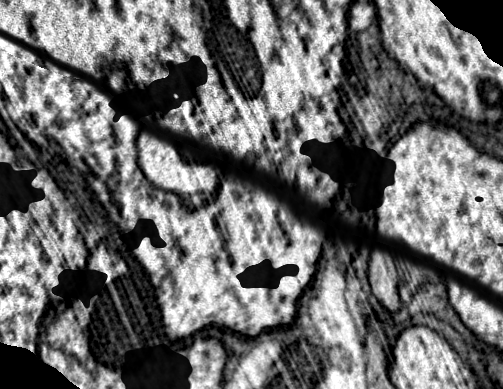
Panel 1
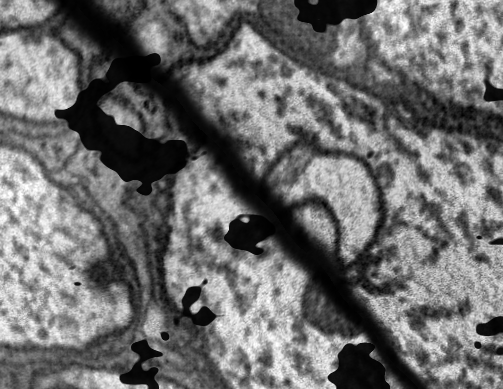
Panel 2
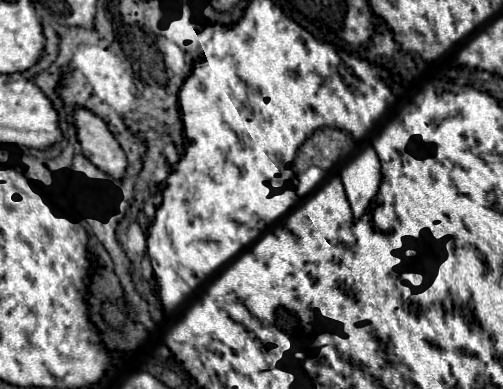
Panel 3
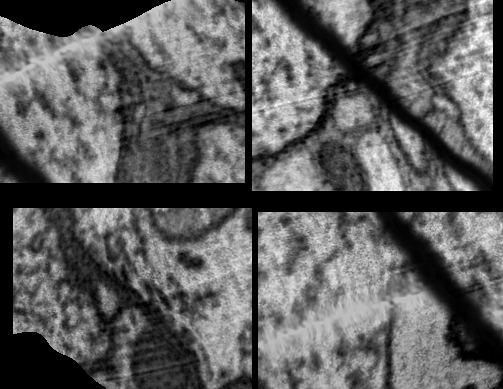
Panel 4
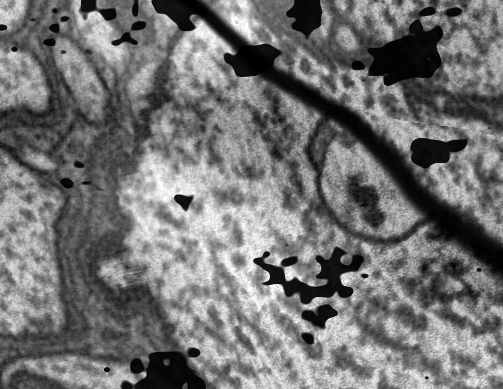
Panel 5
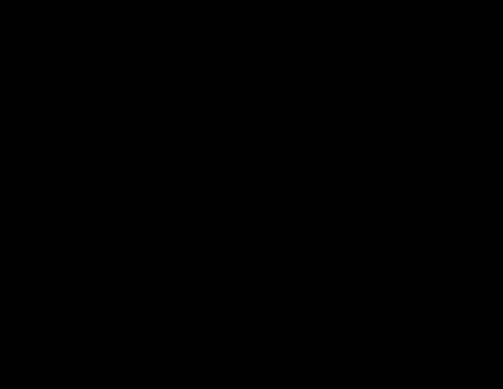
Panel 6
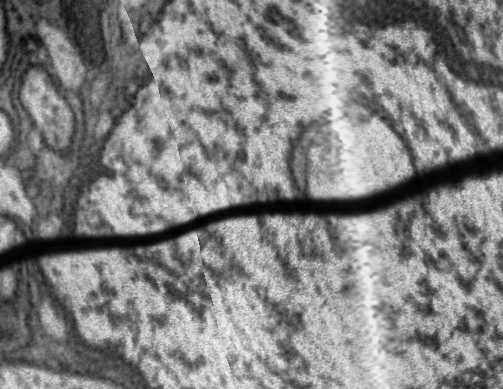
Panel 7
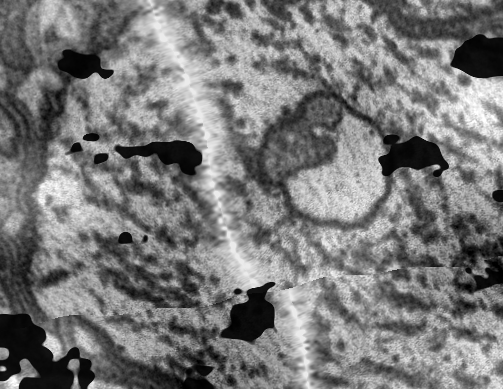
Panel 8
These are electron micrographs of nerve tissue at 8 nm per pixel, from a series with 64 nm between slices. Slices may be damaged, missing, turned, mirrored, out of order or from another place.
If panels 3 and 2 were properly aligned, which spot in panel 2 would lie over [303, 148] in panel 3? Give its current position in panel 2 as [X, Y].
[272, 164]

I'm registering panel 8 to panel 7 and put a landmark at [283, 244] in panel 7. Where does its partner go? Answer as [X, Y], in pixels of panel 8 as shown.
[276, 271]

